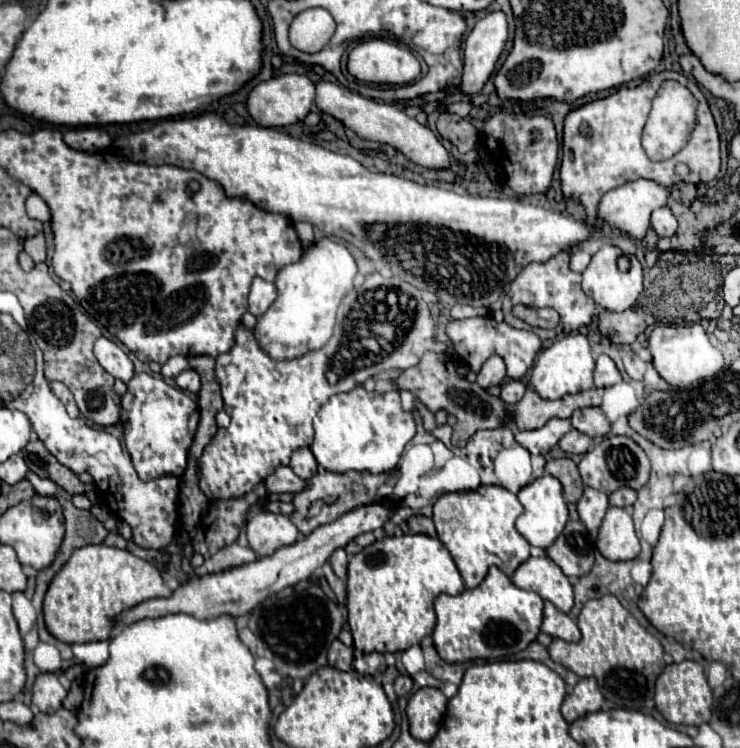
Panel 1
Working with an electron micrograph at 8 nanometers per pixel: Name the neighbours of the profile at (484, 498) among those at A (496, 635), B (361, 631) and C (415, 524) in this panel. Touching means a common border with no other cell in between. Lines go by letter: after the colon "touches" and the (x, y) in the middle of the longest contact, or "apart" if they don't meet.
A: touches (486, 575)
B: touches (452, 560)
C: touches (434, 526)

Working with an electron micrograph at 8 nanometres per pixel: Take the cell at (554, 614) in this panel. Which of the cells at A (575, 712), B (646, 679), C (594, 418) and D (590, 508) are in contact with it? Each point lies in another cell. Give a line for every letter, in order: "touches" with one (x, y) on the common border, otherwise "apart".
A: apart
B: touches (571, 641)
C: apart
D: apart

